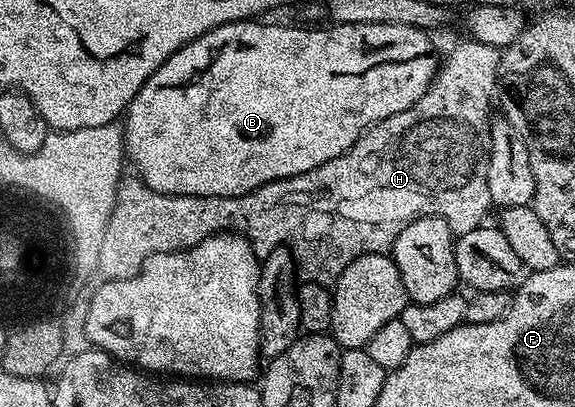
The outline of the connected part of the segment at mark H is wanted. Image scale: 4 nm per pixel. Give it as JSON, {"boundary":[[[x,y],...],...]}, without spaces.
{"boundary":[[[467,38],[465,42],[460,44],[459,47],[452,48],[450,56],[441,60],[438,74],[431,81],[430,88],[426,90],[424,97],[420,97],[420,101],[416,101],[416,105],[404,109],[404,113],[396,113],[384,121],[372,124],[340,157],[332,157],[332,161],[324,161],[324,165],[320,165],[303,175],[297,175],[291,179],[276,179],[272,183],[265,183],[263,187],[248,192],[247,195],[239,195],[236,199],[200,197],[199,195],[165,195],[159,191],[154,191],[144,181],[142,184],[136,185],[136,177],[123,178],[122,181],[126,184],[126,187],[122,187],[122,203],[117,202],[118,211],[114,211],[114,223],[110,223],[110,235],[106,235],[106,243],[102,243],[102,271],[110,271],[110,275],[120,275],[123,279],[127,279],[135,275],[153,255],[168,253],[169,251],[185,251],[188,247],[197,247],[198,243],[204,241],[209,235],[233,229],[235,232],[245,235],[258,249],[262,249],[262,247],[273,249],[287,243],[294,256],[297,274],[305,282],[330,285],[340,277],[340,273],[344,273],[344,269],[348,265],[352,265],[352,261],[356,261],[356,257],[376,253],[377,251],[389,252],[394,246],[400,229],[404,229],[404,225],[408,225],[414,219],[419,219],[425,215],[439,215],[454,230],[455,236],[472,233],[472,229],[483,226],[485,219],[482,218],[485,217],[486,210],[491,210],[492,207],[490,194],[488,193],[490,124],[492,122],[490,98],[493,95],[495,98],[496,88],[499,86],[498,66],[502,60],[502,51],[497,47],[484,45],[480,41],[471,38]]]}

